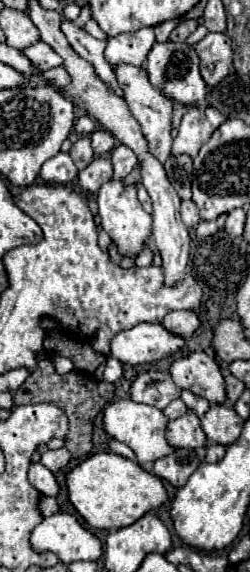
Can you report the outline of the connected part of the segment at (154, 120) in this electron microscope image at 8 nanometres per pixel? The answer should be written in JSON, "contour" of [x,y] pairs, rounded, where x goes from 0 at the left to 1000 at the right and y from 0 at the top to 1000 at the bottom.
{"contour":[[[472,112],[456,119],[456,129],[464,129],[464,140],[472,140],[472,150],[488,154],[496,161],[496,175],[520,189],[520,196],[536,199],[536,206],[560,213],[568,220],[568,231],[600,252],[600,266],[616,266],[616,273],[656,283],[672,273],[680,273],[680,259],[688,259],[688,203],[696,203],[696,175],[680,168],[664,168],[656,161],[624,157],[608,147],[600,147],[600,136],[592,136],[592,126],[576,119],[552,119],[552,115],[528,115],[528,112]]]}

